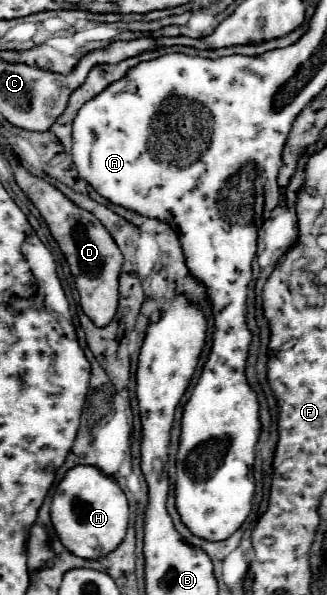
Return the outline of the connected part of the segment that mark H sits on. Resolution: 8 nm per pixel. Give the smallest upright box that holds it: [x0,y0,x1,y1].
[50,465,128,559]

